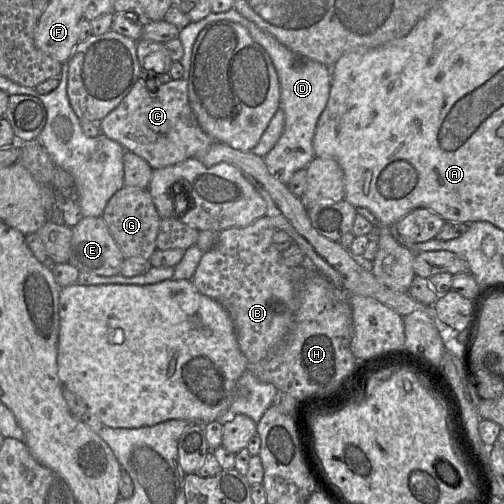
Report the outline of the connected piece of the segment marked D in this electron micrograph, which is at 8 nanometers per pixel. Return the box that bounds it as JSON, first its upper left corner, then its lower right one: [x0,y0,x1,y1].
[179,8,331,184]

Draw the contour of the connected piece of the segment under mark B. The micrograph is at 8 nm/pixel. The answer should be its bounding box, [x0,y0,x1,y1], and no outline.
[191,215,311,366]

